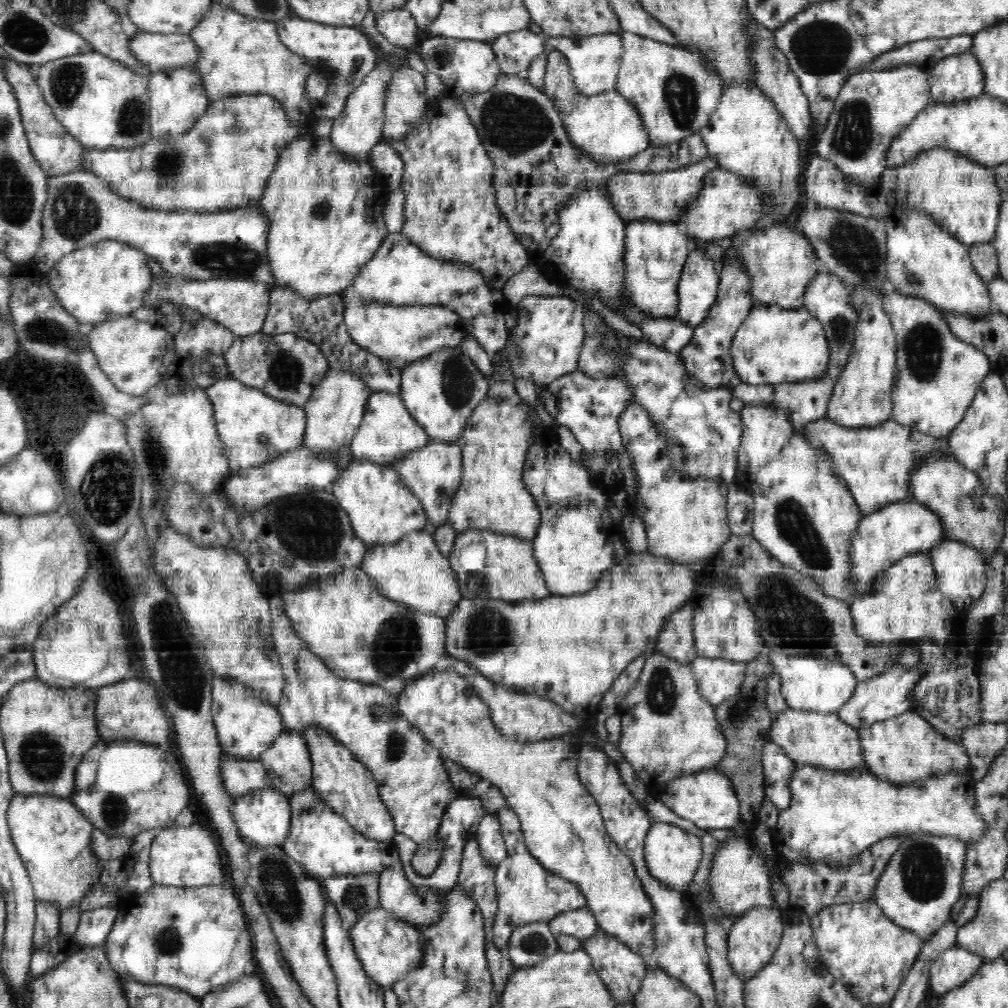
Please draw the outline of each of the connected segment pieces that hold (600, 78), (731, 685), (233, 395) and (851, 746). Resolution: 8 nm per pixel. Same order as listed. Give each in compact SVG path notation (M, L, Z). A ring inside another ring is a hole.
M604 33L589 37L550 37L544 43L540 56L532 60L525 77L537 89L543 88L544 70L547 68L547 58L550 52L557 50L565 56L572 75L575 89L584 96L594 96L615 88L615 79L621 65L623 46L619 33Z
M696 657L690 663L698 692L714 707L734 698L741 688L746 663Z
M232 376L204 388L213 406L216 430L226 449L231 473L260 466L302 444L306 426L304 408L276 400Z
M786 708L785 712L779 713L774 718L769 736L771 742L778 744L798 766L811 765L826 771L834 771L834 773L854 773L857 771L860 773L866 768L858 730L840 720L837 713L816 713Z

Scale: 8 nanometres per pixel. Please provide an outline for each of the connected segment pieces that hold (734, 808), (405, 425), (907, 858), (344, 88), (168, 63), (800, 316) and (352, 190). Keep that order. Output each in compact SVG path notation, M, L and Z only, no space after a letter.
M715 768L668 782L658 798L680 818L689 820L698 828L709 831L731 829L741 820L740 803L733 789L733 784L728 777L722 775Z
M378 391L368 396L365 413L351 442L352 458L356 461L391 464L407 452L418 450L430 442L424 429L411 417L399 394Z
M911 835L902 839L899 850L880 874L872 900L894 924L930 940L932 934L952 916L954 904L962 898L962 874L967 846L956 839L932 835Z
M292 14L278 23L277 30L282 44L309 64L305 96L310 100L314 116L318 118L334 119L340 115L348 96L364 82L366 75L374 70L378 62L378 52L374 50L376 45L361 27L334 27Z
M138 33L134 38L130 38L127 48L133 56L137 56L135 59L152 73L180 67L195 68L199 53L189 34Z
M755 305L738 328L732 344L734 371L742 383L799 383L825 375L830 349L822 323L808 309L785 309L780 305Z
M314 133L287 142L274 168L258 200L270 221L268 263L273 276L270 287L290 289L306 300L340 294L354 284L359 272L372 260L389 234L383 218L388 198L386 178L369 165L368 159L347 160L337 152L329 137Z

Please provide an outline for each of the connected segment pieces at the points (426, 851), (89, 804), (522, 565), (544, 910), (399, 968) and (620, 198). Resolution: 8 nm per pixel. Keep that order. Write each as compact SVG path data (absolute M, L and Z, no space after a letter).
M272 598L271 635L276 653L284 675L284 690L282 699L277 706L282 721L288 729L301 733L308 726L324 730L337 743L352 751L355 759L366 766L373 775L379 787L383 803L392 815L398 834L412 839L418 847L418 852L411 858L413 869L422 876L428 876L440 866L445 845L440 841L438 828L446 808L458 794L450 783L450 777L444 769L444 758L416 727L397 710L397 698L385 688L376 684L362 683L338 676L328 668L328 665L316 656L294 630L292 621L285 615L284 601Z
M99 742L84 753L82 762L77 767L74 780L74 792L71 801L80 809L84 818L87 818L94 828L101 830L110 838L126 837L135 839L144 830L154 828L167 829L172 827L172 820L187 808L191 799L191 790L188 789L186 778L184 778L184 766L180 766L178 758L168 754L164 765L164 778L152 788L144 792L132 792L126 796L115 796L110 792L96 788L96 772L102 758L102 752L108 750L108 743Z
M470 529L456 535L447 556L456 573L461 596L482 601L483 598L501 598L519 602L542 600L552 594L545 585L531 541L490 531Z
M510 806L497 810L496 817L501 824L500 830L506 844L507 857L495 868L498 902L493 941L507 954L508 939L516 928L530 922L548 923L564 911L584 908L587 906L587 900L576 883L548 871L537 858L528 853L524 845L520 819Z
M374 908L364 912L360 920L348 929L354 952L360 959L364 972L382 989L392 989L402 976L412 972L424 962L424 941L416 927L400 921L385 908Z
M709 155L696 164L672 171L613 174L606 181L605 191L609 192L610 202L622 221L676 222L685 211L685 206L696 200L706 174L716 167L715 160Z

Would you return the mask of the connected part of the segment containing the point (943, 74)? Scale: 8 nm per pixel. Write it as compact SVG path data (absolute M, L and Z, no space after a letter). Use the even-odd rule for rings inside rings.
M971 52L947 56L926 72L934 102L960 103L984 93L984 71Z

